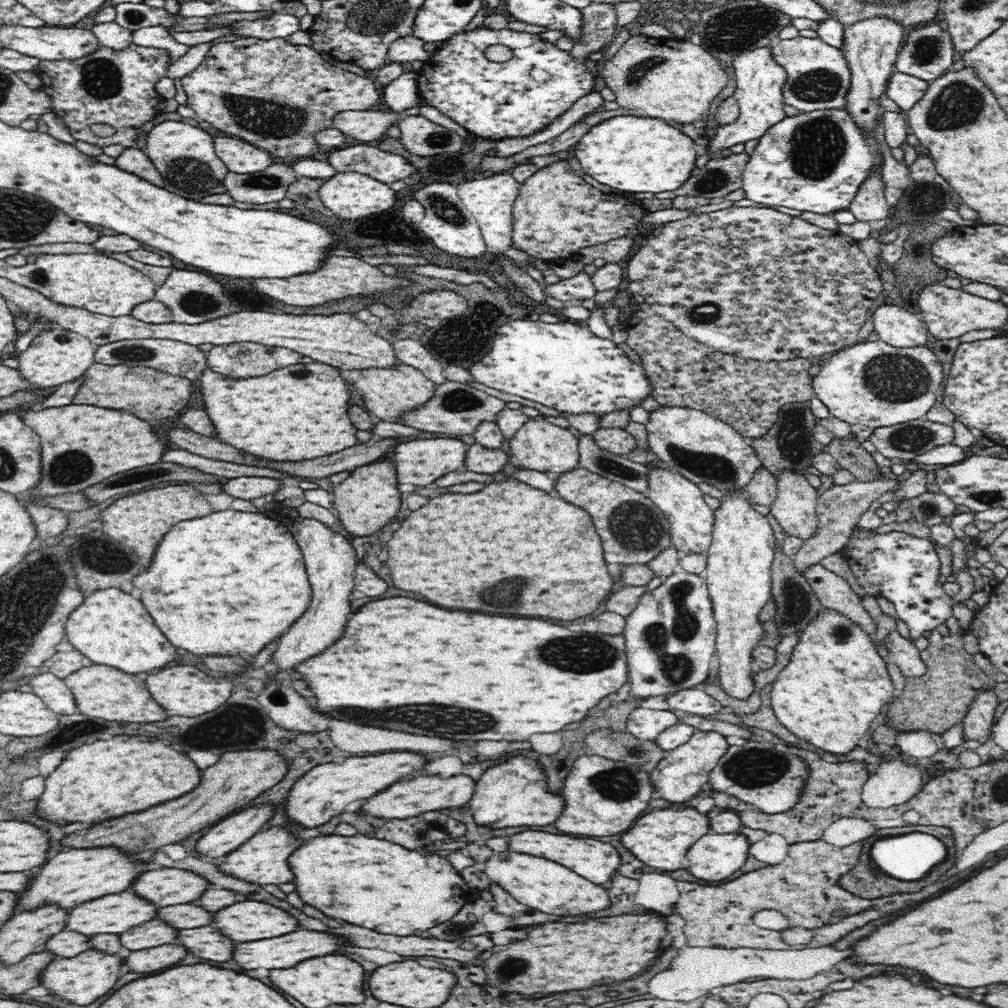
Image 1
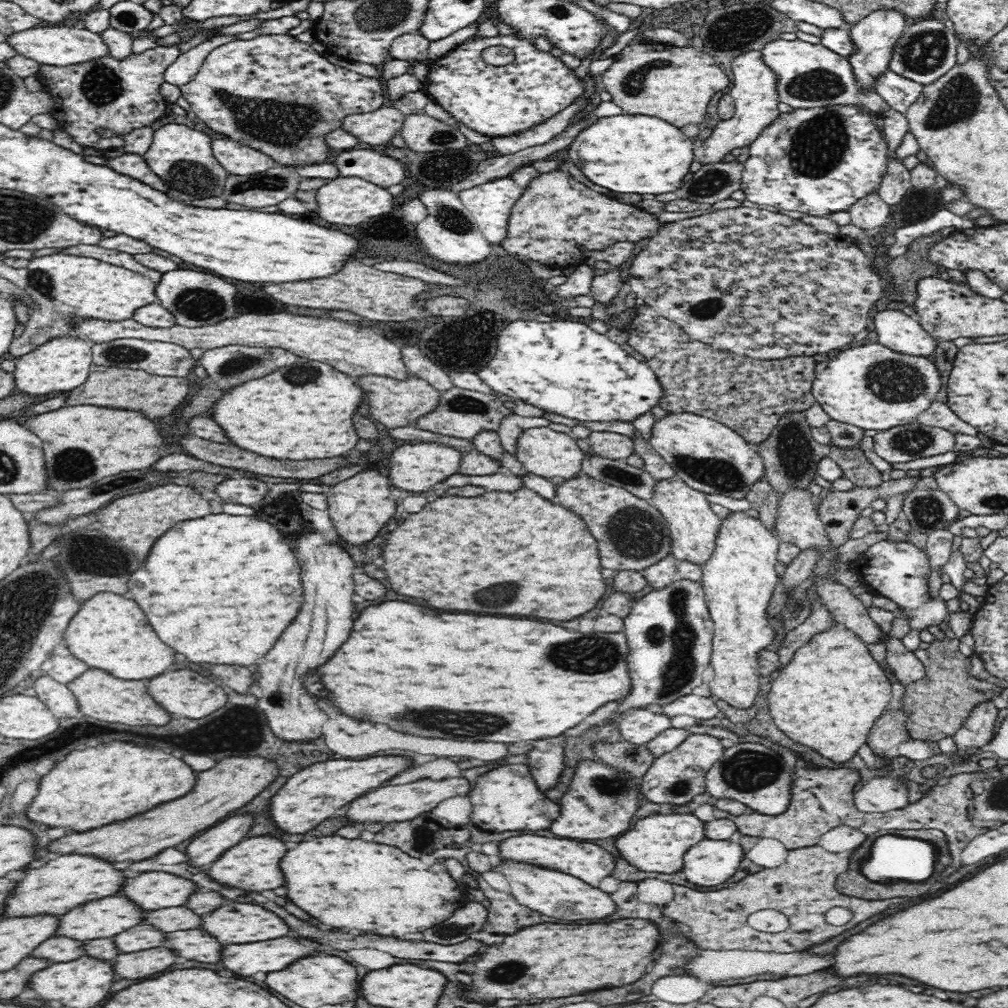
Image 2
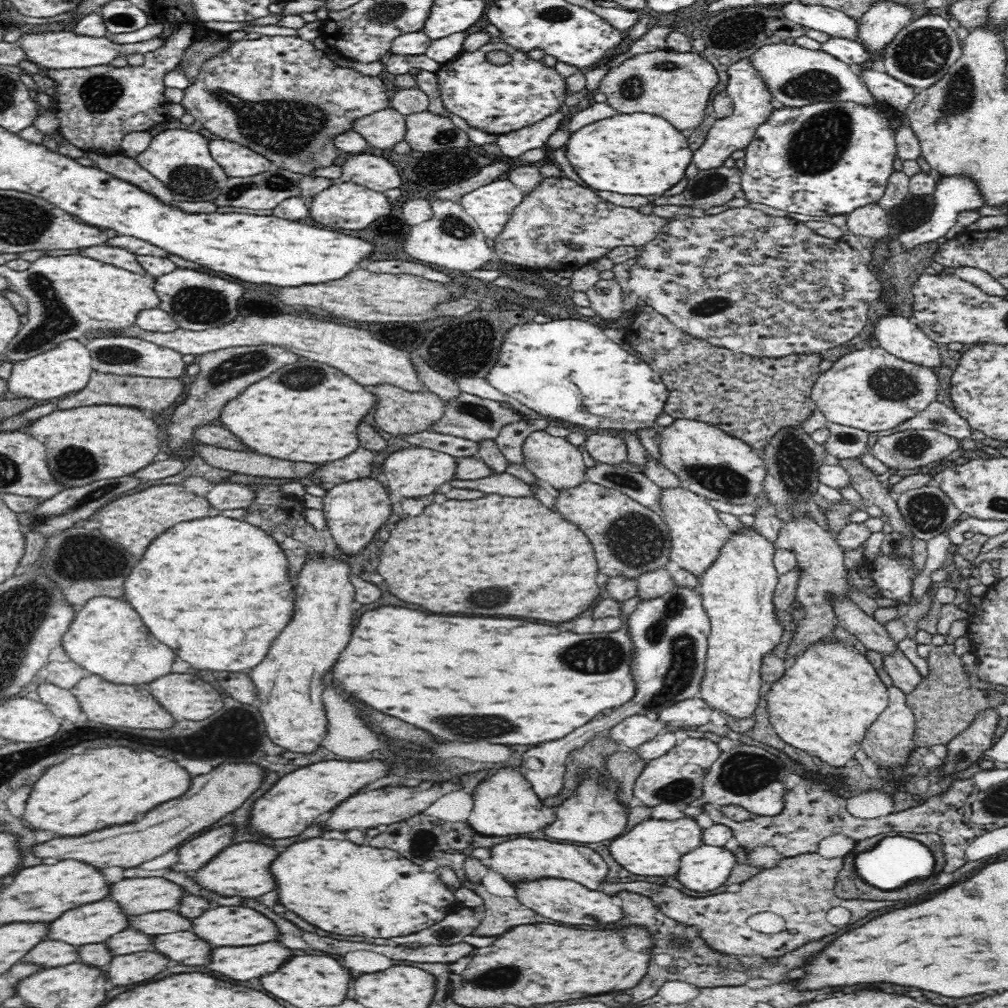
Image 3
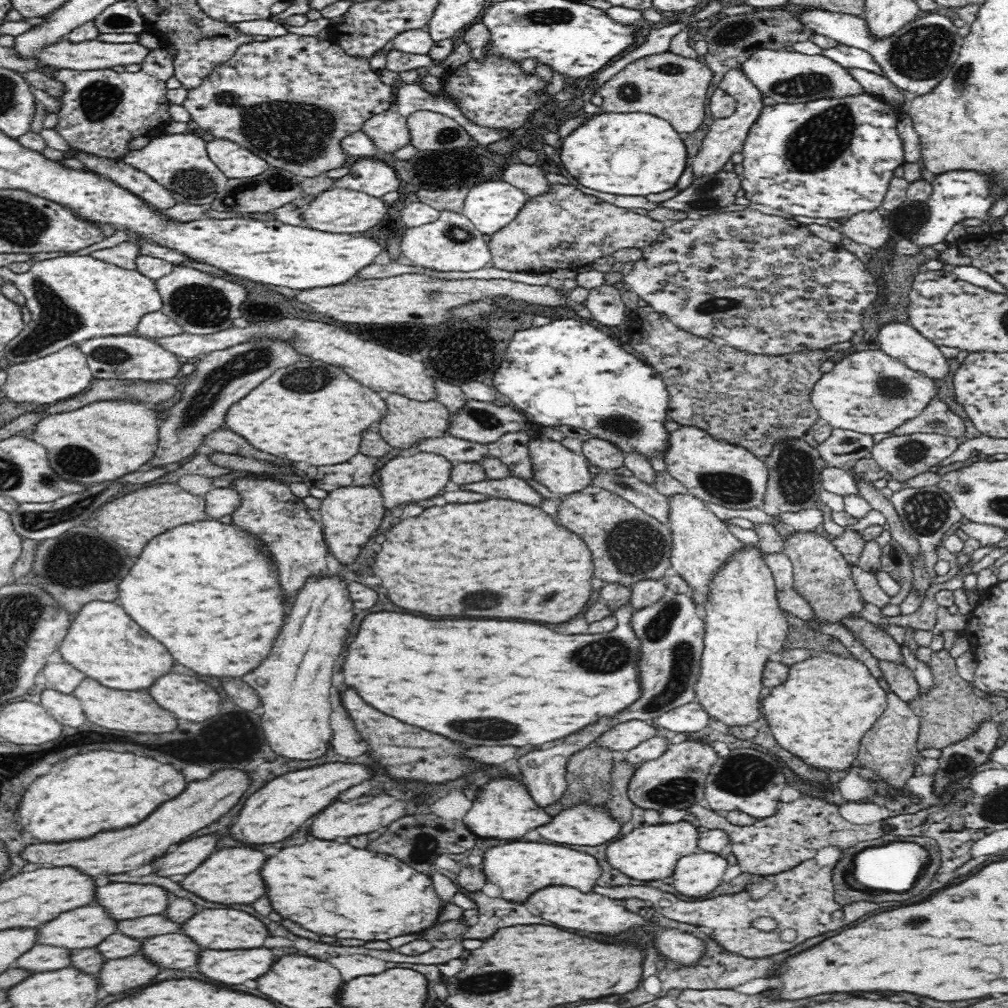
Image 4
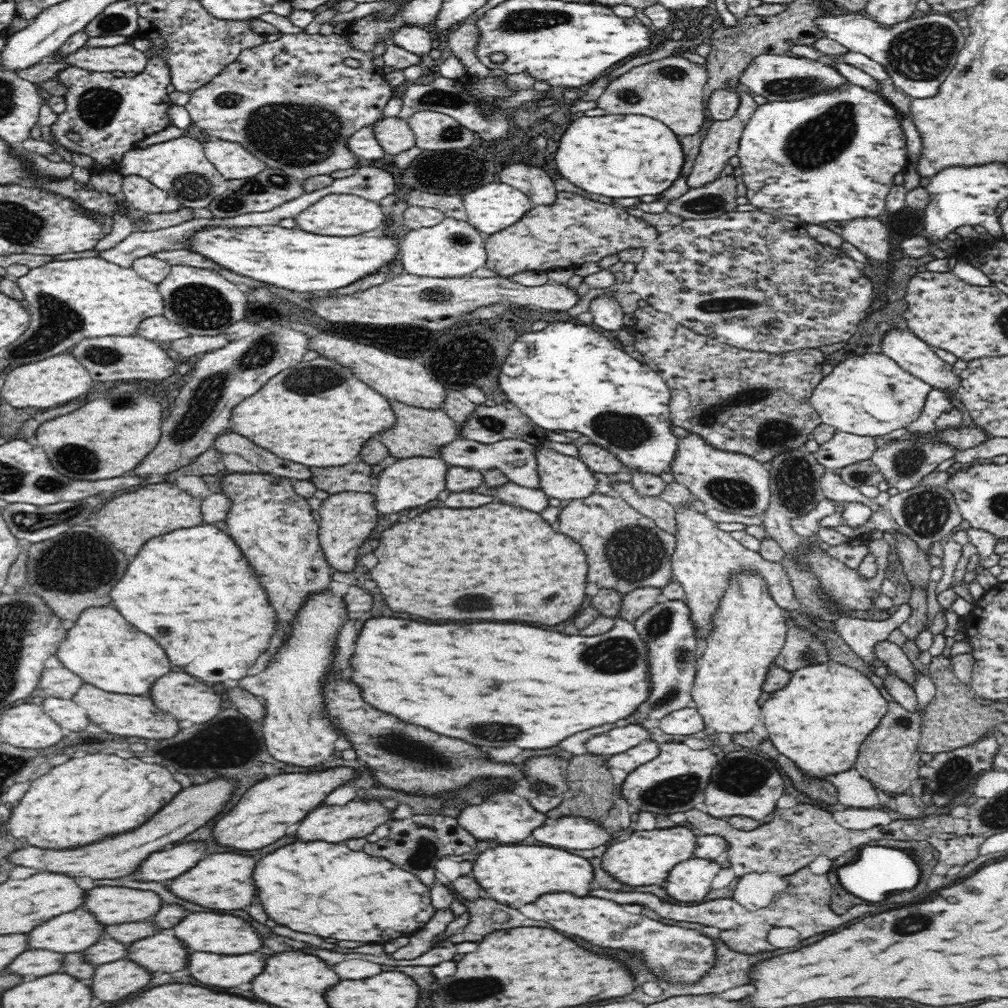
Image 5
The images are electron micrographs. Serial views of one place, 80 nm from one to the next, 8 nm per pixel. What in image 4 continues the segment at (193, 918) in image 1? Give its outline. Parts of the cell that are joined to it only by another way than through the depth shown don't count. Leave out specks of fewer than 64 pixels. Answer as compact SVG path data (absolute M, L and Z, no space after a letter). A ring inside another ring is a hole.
M150 914L140 916L140 918L118 921L116 933L143 940L148 937L181 932L181 926L182 924L176 924L163 914Z

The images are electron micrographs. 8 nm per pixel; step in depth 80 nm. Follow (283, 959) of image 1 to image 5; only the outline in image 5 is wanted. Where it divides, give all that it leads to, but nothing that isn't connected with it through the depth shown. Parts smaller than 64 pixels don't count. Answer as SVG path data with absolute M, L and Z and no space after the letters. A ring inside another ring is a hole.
M190 954L188 976L198 984L216 988L234 988L250 982L260 970L264 970L264 956L256 958L252 954L242 956L220 956L220 954Z

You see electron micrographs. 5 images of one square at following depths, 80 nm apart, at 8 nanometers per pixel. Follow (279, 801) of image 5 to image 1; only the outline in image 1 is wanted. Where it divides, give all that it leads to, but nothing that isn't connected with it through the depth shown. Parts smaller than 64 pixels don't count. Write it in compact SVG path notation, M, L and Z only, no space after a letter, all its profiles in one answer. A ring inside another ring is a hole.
M388 752L388 754L358 756L358 758L354 755L344 760L342 764L336 762L320 764L294 782L284 804L284 814L292 824L302 828L314 828L326 824L332 816L340 814L350 802L370 798L372 794L388 788L392 782L404 778L406 774L420 770L424 764L426 764L424 756L412 752Z

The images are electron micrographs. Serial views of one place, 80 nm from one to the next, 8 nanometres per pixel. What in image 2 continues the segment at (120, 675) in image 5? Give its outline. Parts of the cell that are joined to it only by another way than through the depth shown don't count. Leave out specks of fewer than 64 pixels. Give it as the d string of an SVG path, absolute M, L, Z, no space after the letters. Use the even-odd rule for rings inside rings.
M110 592L95 594L81 603L81 608L66 627L63 638L71 654L85 662L88 668L105 670L114 678L124 680L154 678L166 672L176 656L170 646L160 642L134 600Z

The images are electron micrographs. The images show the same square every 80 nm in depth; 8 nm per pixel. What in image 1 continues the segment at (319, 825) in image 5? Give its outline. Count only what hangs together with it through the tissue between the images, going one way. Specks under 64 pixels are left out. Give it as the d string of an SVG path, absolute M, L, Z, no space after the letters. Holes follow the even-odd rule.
M420 776L414 778L410 782L402 782L402 784L392 784L386 790L378 792L376 796L372 796L362 808L362 814L368 816L376 816L376 818L412 818L423 812L430 810L449 809L465 805L469 802L474 794L474 780L470 776L452 776L452 778L438 778L438 776Z

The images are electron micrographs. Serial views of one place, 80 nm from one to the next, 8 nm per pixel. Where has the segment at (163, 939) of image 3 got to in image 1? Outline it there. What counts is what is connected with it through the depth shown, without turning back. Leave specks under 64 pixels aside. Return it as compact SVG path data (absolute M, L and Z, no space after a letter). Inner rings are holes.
M211 924L200 928L179 929L177 934L175 942L182 944L192 956L214 962L226 962L232 958L235 941L224 938Z

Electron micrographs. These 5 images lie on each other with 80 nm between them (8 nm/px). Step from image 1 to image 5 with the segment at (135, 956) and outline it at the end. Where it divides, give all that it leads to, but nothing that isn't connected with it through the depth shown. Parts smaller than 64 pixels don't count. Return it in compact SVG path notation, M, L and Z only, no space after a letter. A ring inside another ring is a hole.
M125 957L98 965L89 984L94 998L98 998L101 1002L116 1002L126 994L144 988L151 975Z

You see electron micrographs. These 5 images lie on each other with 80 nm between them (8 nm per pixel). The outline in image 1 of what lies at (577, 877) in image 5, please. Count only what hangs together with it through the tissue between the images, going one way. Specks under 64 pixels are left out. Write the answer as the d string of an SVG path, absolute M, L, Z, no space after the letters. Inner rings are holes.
M529 829L513 835L508 846L507 850L510 852L542 856L546 860L554 860L594 884L604 884L606 880L610 880L610 876L616 872L616 868L621 863L621 856L618 856L619 852L612 845L598 841L593 837L562 836L562 834L546 834L546 832L536 832L536 830Z

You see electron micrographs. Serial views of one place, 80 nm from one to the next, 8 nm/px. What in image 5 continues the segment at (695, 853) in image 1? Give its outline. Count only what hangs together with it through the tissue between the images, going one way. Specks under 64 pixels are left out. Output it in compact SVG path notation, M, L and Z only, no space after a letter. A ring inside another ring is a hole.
M693 856L672 867L664 887L676 902L700 903L712 889L712 880L721 868L714 860Z

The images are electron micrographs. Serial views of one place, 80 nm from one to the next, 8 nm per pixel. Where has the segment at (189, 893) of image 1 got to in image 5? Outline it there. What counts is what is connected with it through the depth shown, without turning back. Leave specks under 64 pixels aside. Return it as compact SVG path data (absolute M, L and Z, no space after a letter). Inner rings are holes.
M96 886L84 898L84 908L104 926L150 919L163 904L151 890L127 886Z

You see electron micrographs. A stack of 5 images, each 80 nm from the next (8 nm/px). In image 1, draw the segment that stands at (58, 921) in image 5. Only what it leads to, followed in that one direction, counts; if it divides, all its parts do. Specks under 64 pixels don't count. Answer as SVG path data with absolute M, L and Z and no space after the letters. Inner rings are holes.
M131 889L118 892L118 894L106 894L106 896L83 902L70 910L64 929L81 932L88 937L94 934L119 935L125 930L154 919L159 908L160 906L156 906L151 900L140 898Z

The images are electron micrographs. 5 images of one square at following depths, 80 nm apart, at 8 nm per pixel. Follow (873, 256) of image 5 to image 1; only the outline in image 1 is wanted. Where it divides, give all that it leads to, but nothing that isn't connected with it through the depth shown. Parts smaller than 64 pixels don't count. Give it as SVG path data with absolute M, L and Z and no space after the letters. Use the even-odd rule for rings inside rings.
M876 168L860 186L856 192L851 206L847 209L854 213L857 221L879 221L891 216L891 208L884 197L881 168Z

